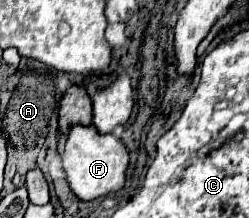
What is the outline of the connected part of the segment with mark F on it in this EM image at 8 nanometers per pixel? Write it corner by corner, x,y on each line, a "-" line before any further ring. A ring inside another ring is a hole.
75,125
69,131
65,147
59,155
63,159
63,171
67,175
69,189
83,201
91,201
111,191
119,191
125,183
125,169
129,165
127,149
115,135
97,133
93,125

